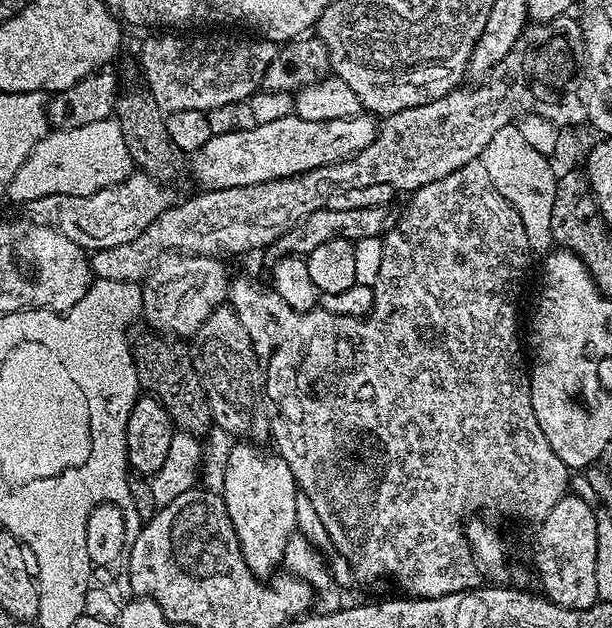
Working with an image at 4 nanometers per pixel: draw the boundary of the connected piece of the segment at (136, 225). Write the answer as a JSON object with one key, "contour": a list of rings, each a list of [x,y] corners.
{"contour":[[[132,172],[126,180],[119,182],[116,186],[106,186],[89,196],[65,196],[64,194],[41,196],[37,200],[26,203],[25,214],[33,222],[44,222],[47,226],[54,226],[74,242],[79,242],[81,238],[79,234],[84,234],[87,239],[82,239],[83,249],[94,252],[105,248],[117,248],[117,244],[129,244],[137,240],[137,236],[141,236],[141,232],[149,228],[149,224],[153,224],[153,220],[157,220],[161,212],[168,210],[172,204],[173,198],[164,183],[142,172]]]}

